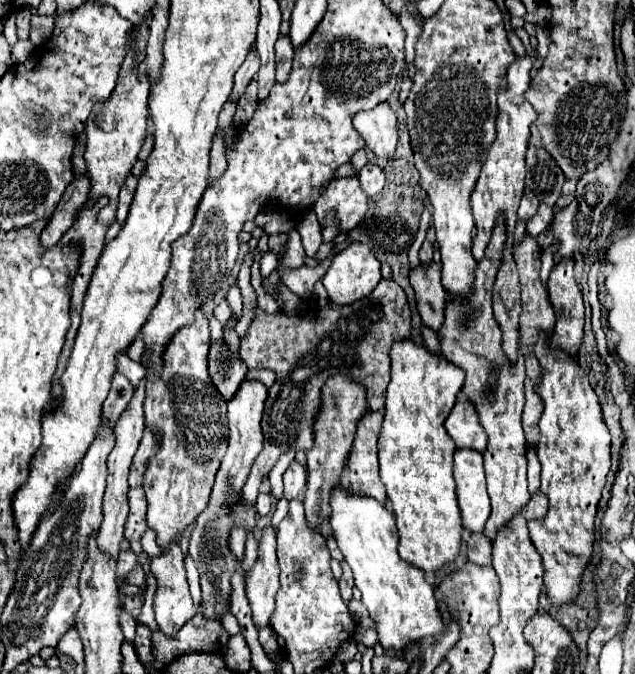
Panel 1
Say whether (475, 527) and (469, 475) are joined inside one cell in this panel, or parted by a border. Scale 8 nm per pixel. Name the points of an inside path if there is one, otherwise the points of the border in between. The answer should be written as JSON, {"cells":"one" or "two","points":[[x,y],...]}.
{"cells":"one","points":[[473,501]]}

